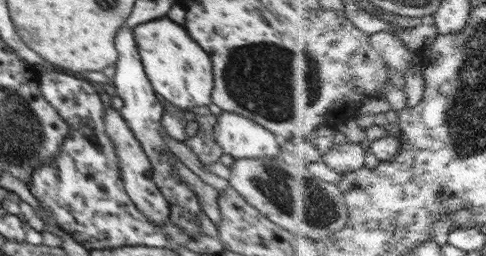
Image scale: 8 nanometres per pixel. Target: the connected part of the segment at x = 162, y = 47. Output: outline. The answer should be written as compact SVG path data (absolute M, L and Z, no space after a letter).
M168 17L139 24L134 28L134 40L144 67L145 74L152 84L155 93L161 94L168 102L183 111L203 111L212 104L213 66L210 57L188 34L180 24L176 24Z

